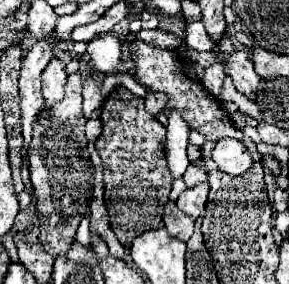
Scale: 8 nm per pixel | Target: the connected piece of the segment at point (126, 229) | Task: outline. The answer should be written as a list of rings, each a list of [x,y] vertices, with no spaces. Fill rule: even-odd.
[[[117,87],[109,93],[99,119],[103,133],[95,141],[95,147],[105,169],[105,205],[113,233],[121,245],[131,247],[131,241],[141,233],[163,227],[163,205],[169,201],[173,185],[165,159],[165,127],[145,109],[143,99],[125,87]]]

